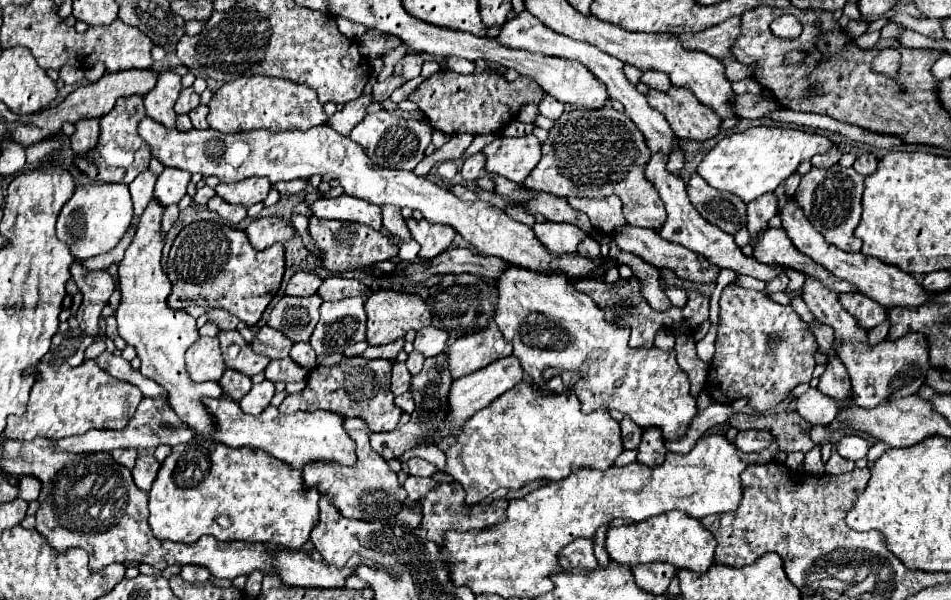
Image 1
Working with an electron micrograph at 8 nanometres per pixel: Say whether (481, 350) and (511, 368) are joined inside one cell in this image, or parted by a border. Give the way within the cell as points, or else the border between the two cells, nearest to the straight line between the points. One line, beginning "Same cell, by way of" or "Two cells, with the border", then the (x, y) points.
Two cells, with the border (454, 380), (477, 372), (479, 369), (493, 363), (493, 361), (504, 359), (512, 354)

